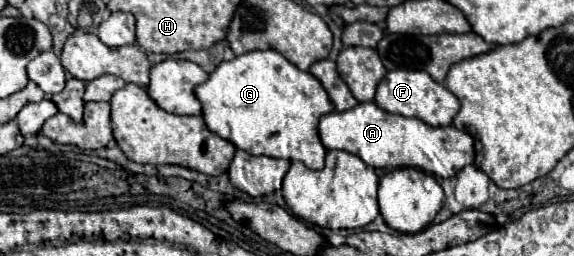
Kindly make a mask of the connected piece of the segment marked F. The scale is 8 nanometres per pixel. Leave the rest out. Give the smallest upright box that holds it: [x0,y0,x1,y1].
[374,69,460,127]

